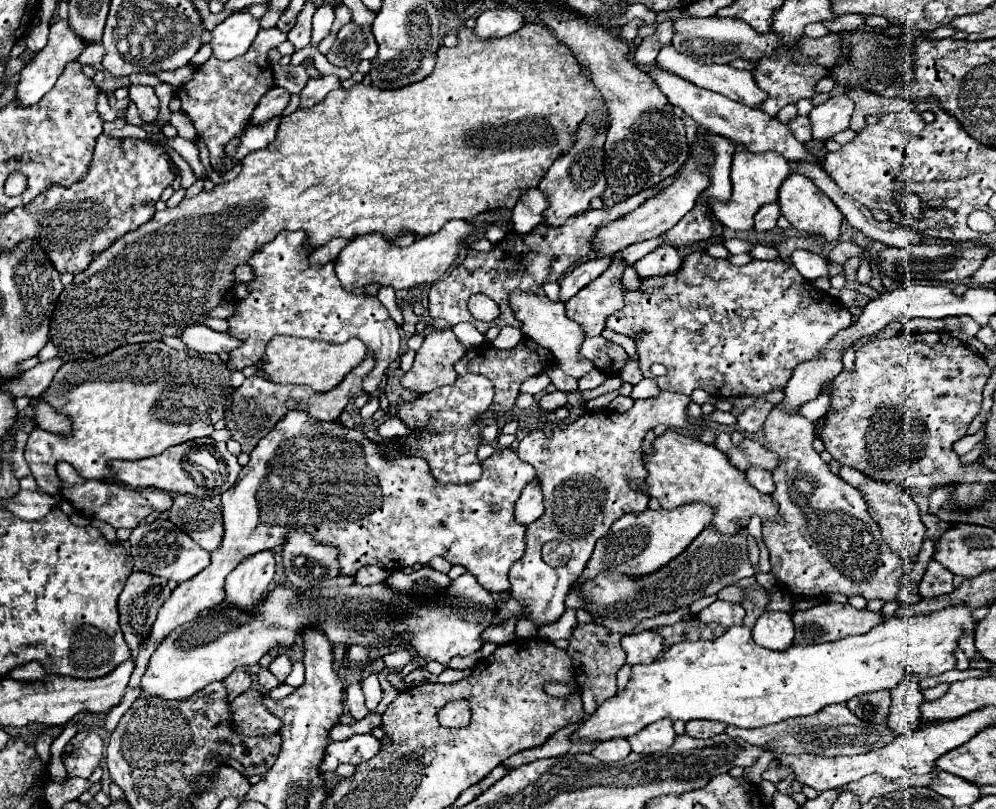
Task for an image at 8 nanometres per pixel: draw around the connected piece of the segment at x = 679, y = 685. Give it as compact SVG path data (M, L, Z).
M956 604L930 614L908 616L908 618L898 618L898 616L886 618L884 622L880 622L868 634L862 636L848 636L836 642L814 644L814 646L792 644L788 650L782 652L758 646L752 640L750 628L746 628L744 624L730 626L716 640L672 644L662 654L662 658L654 660L652 664L636 664L626 688L620 690L616 696L608 698L602 706L598 706L594 714L586 716L586 720L576 730L576 734L572 734L572 740L602 742L610 738L630 738L638 734L642 728L646 728L648 724L662 718L668 718L672 722L676 720L690 722L696 718L704 718L704 720L734 724L738 728L762 728L788 718L812 716L814 712L822 710L828 704L848 702L858 694L892 690L906 678L906 674L924 680L954 670L956 668L954 650L958 648L958 640L964 632L972 632L976 624L978 622L974 620L974 608L968 608L968 604Z

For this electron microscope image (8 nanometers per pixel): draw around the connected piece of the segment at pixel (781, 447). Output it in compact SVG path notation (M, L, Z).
M776 404L766 422L764 422L764 434L766 440L772 444L772 452L778 454L780 464L774 470L772 478L776 484L776 490L772 492L772 498L778 502L778 514L782 522L764 522L764 544L770 552L770 564L772 574L776 580L792 594L796 596L828 596L832 592L840 592L850 596L862 596L866 600L884 600L892 602L898 598L902 580L906 578L904 572L904 560L896 556L884 544L880 536L878 524L870 518L868 506L862 500L862 494L846 484L840 476L834 476L828 470L828 464L820 458L820 454L812 448L814 442L814 426L810 420L806 420L802 414L790 414L784 410L782 404Z

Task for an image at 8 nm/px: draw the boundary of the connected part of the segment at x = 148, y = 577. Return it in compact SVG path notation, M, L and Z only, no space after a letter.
M132 572L126 580L126 586L118 598L120 626L124 632L126 644L134 650L148 636L158 608L168 600L170 588L168 580L146 572Z

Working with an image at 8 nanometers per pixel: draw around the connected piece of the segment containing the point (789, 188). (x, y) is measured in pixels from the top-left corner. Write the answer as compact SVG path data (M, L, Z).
M792 172L786 178L786 182L780 186L778 206L780 206L782 214L786 216L786 220L798 230L820 236L824 242L832 242L840 236L840 224L844 220L842 212L834 208L832 200L828 196L824 196L824 192L820 192L820 188L816 188L816 184L812 184L812 180L808 180L808 176L800 176L798 172Z

